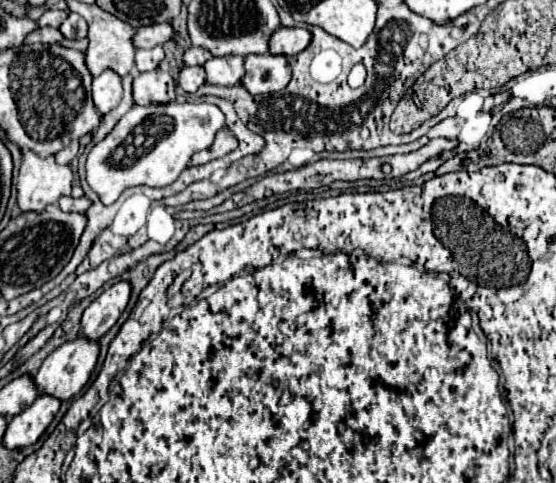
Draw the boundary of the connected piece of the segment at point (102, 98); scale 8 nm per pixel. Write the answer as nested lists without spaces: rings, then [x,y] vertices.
[[[107,69],[105,73],[93,79],[91,97],[99,115],[105,115],[111,109],[115,109],[121,101],[121,95],[123,95],[123,87],[121,87],[121,77],[117,77],[117,73]]]

